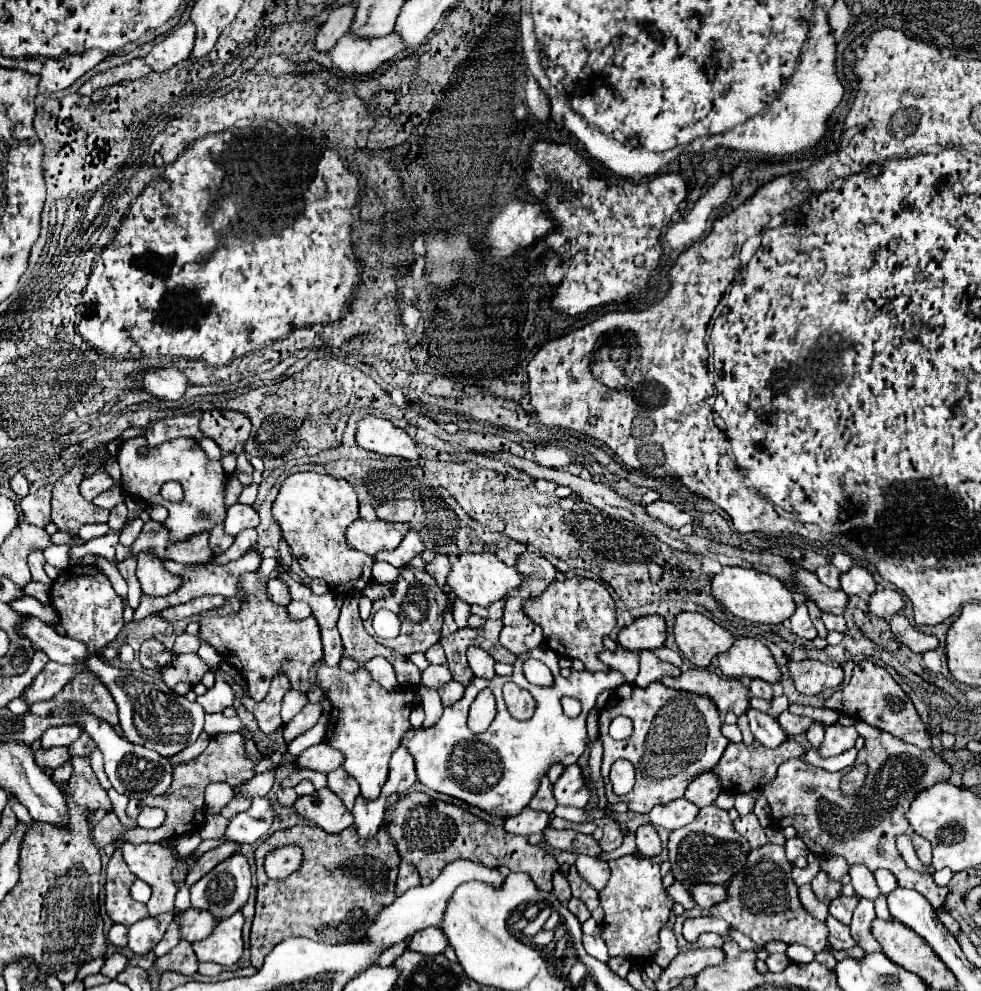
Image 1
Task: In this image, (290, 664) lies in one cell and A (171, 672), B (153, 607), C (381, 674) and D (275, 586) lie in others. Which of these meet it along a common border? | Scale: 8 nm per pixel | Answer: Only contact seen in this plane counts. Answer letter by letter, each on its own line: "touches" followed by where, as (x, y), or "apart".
A: touches (186, 653)
B: touches (239, 583)
C: apart
D: touches (271, 600)

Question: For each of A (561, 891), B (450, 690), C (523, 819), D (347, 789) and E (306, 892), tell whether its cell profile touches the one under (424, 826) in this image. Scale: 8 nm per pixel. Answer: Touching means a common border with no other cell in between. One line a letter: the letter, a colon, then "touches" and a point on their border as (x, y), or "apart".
A: touches (552, 880)
B: apart
C: touches (513, 833)
D: apart
E: touches (393, 841)

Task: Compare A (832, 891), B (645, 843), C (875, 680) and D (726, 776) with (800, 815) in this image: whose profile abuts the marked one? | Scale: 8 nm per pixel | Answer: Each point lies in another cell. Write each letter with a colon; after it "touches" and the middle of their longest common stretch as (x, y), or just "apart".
A: apart
B: apart
C: touches (892, 734)
D: touches (778, 769)

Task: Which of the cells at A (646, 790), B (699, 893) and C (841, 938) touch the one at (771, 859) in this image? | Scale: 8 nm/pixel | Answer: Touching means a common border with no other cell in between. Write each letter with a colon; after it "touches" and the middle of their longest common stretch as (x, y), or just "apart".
A: apart
B: touches (715, 904)
C: touches (827, 932)

